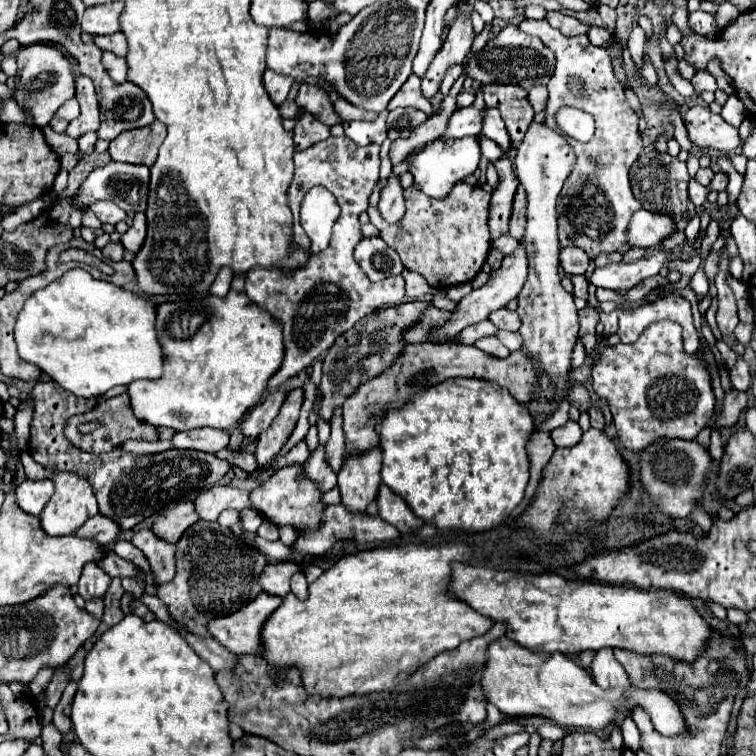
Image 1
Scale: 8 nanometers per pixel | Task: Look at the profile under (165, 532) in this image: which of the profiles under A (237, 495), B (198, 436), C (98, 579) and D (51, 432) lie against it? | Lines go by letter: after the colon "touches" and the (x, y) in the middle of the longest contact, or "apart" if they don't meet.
A: touches (195, 509)
B: apart
C: apart
D: touches (174, 503)

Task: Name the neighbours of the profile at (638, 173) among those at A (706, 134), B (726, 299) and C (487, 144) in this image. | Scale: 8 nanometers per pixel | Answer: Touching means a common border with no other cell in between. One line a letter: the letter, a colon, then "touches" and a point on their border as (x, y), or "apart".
A: apart
B: apart
C: apart

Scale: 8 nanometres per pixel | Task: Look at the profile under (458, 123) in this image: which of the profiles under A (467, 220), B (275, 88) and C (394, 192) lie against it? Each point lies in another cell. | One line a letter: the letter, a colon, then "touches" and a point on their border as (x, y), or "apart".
A: apart
B: apart
C: apart

